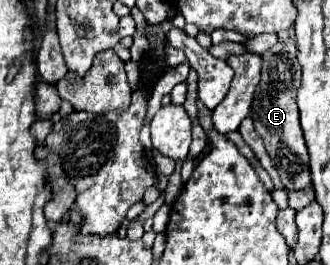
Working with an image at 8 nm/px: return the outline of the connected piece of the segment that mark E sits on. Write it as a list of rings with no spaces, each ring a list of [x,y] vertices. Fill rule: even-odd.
[[[281,39],[277,45],[267,49],[261,57],[263,57],[261,83],[255,91],[255,99],[251,107],[251,119],[255,123],[255,131],[261,135],[265,149],[273,165],[277,167],[285,189],[289,191],[305,189],[311,183],[311,171],[309,171],[307,147],[299,127],[299,111],[295,103],[295,95],[299,89],[299,63],[297,63],[295,39],[287,39],[287,41]]]

